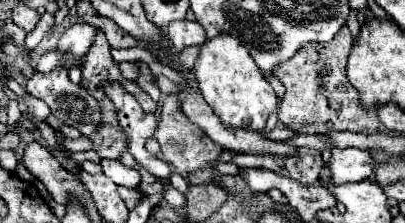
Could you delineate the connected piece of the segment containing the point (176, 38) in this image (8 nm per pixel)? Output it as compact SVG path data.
M179 20L169 24L167 36L179 52L187 46L199 46L201 42L207 40L203 26L199 22L189 22L189 20Z

